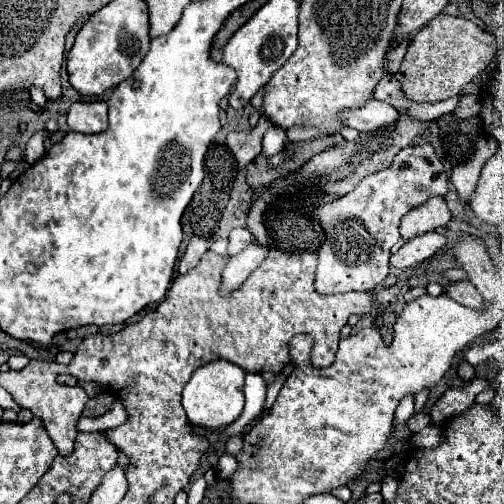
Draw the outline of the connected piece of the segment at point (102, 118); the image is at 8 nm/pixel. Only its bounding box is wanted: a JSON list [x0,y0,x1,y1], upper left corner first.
[67,102,107,134]

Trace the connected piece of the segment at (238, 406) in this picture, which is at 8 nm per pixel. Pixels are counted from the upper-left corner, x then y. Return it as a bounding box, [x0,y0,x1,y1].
[183,360,245,428]

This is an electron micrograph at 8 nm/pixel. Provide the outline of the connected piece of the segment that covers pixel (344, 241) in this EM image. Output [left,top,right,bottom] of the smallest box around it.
[315,142,449,294]

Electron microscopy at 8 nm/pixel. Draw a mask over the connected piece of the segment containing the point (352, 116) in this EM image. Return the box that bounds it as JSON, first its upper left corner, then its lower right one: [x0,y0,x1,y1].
[339,98,399,132]

